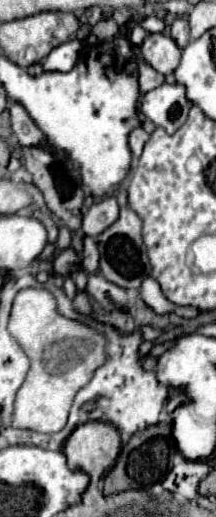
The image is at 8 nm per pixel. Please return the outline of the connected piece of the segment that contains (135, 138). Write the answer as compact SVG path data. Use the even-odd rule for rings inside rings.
M139 126L139 128L135 128L131 134L129 134L129 148L131 148L131 152L133 152L133 156L135 158L139 158L141 156L141 152L143 152L143 146L145 146L145 142L149 140L149 134L145 134L145 130Z

